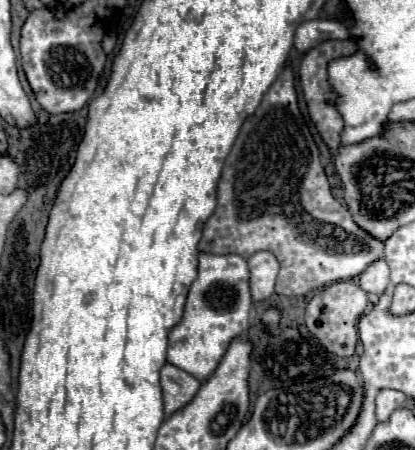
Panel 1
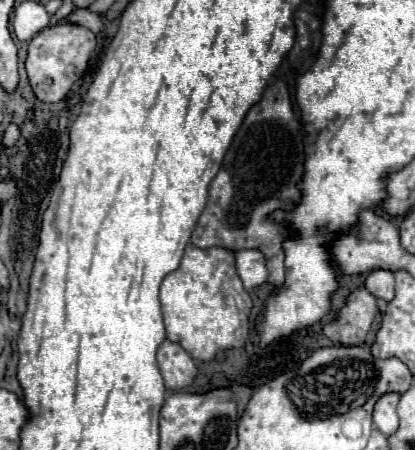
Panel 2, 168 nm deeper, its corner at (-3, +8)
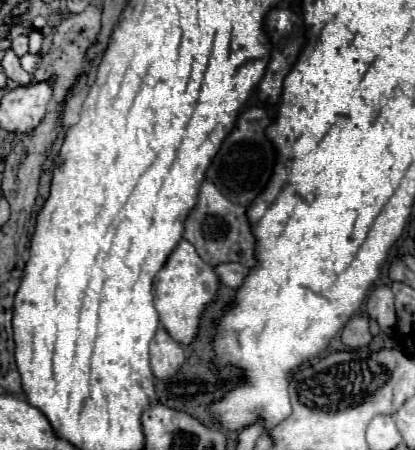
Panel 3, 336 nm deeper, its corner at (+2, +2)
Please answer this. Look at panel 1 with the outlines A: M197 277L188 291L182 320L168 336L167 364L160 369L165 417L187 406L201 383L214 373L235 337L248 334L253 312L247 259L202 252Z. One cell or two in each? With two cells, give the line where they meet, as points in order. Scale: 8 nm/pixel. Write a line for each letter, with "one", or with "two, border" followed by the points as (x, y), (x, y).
A: two, border (167, 363), (169, 362), (180, 367), (201, 382)

